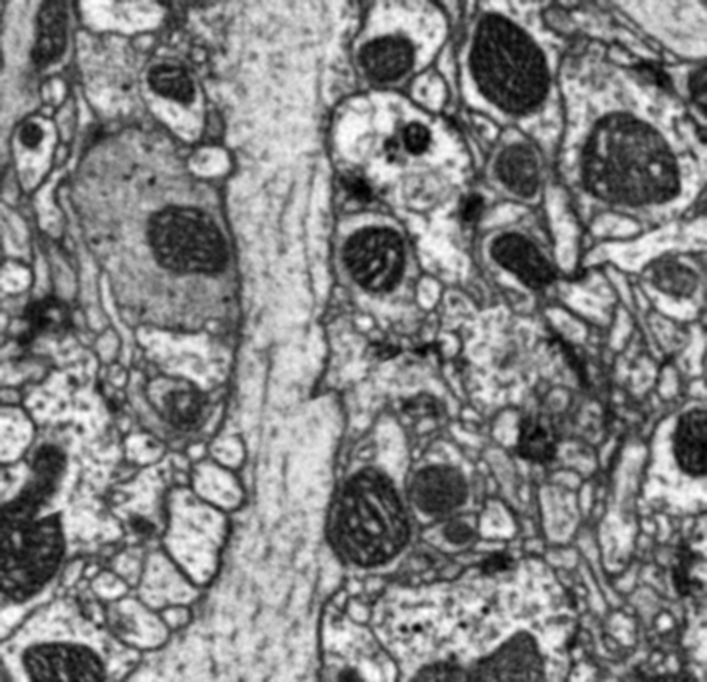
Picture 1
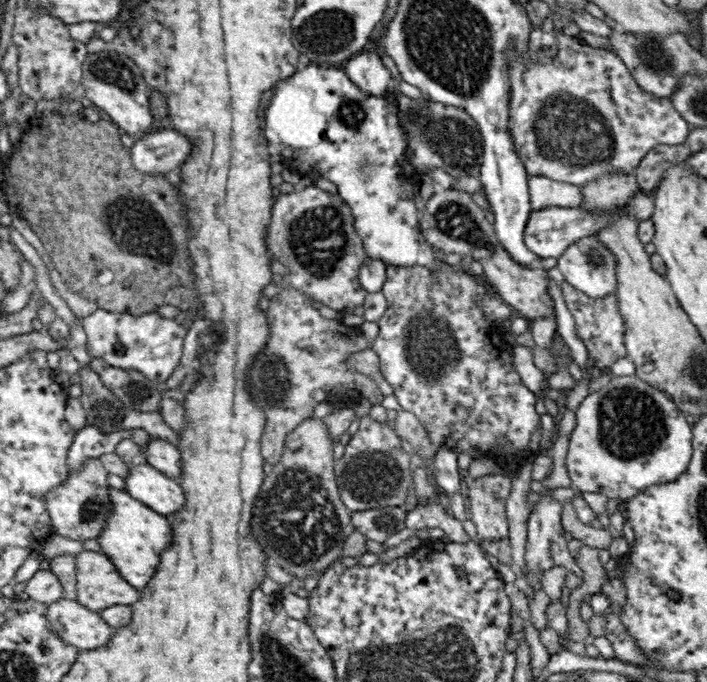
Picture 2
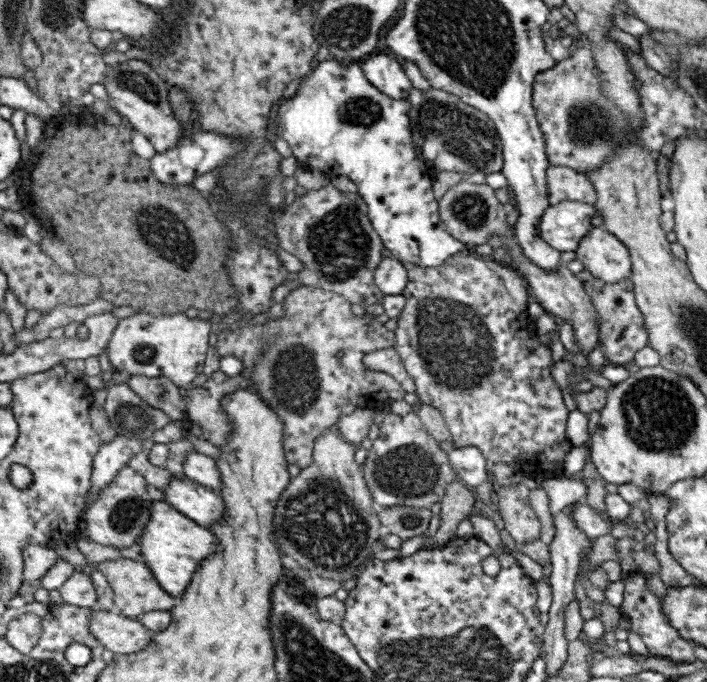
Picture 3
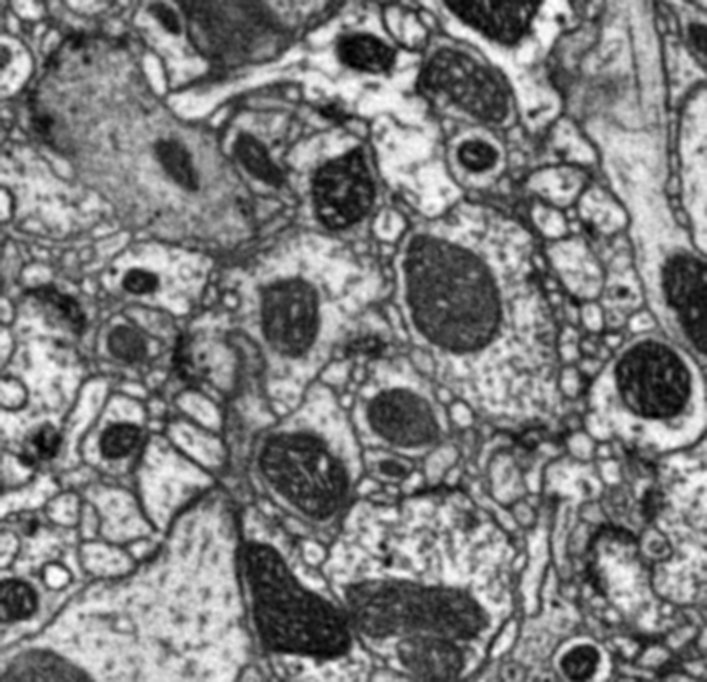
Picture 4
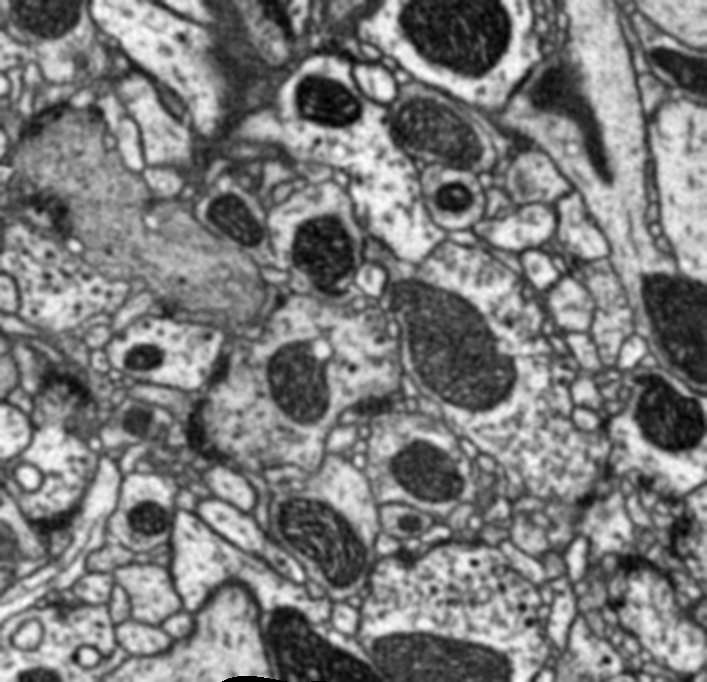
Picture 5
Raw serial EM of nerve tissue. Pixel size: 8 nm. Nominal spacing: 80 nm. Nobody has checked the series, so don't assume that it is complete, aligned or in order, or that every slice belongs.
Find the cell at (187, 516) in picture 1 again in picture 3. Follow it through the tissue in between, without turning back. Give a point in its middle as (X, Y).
(173, 546)

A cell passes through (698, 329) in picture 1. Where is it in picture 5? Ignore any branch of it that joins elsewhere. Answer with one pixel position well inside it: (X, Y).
(613, 324)

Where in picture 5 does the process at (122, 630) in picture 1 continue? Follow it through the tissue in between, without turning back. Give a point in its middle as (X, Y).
(140, 639)

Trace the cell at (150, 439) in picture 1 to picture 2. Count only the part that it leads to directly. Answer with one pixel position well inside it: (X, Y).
(92, 443)

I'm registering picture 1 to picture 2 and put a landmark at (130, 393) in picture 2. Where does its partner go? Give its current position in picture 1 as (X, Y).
(179, 407)

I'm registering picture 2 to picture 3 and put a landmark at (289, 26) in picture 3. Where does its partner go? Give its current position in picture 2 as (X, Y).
(272, 25)

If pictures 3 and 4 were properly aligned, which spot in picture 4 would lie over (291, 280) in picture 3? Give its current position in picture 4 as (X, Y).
(296, 219)

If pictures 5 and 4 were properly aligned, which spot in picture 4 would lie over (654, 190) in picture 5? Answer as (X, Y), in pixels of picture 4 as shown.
(673, 160)

